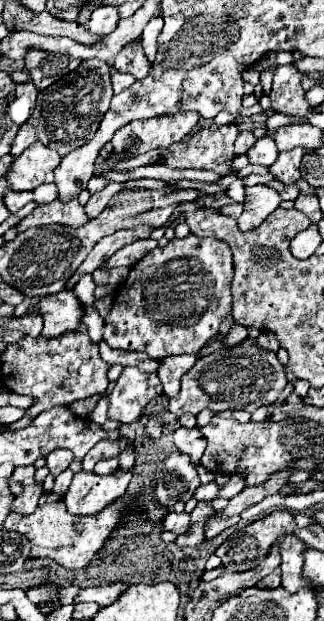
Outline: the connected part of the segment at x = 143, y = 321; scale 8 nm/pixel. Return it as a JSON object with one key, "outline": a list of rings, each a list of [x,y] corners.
{"outline":[[[189,235],[187,239],[171,239],[165,247],[157,247],[153,251],[149,251],[139,263],[135,263],[135,267],[131,267],[127,279],[123,281],[121,289],[115,293],[115,305],[111,307],[109,315],[105,317],[105,341],[107,345],[111,345],[113,349],[125,349],[125,351],[143,351],[147,353],[151,359],[155,361],[161,361],[165,357],[171,357],[171,355],[183,355],[183,353],[199,353],[199,349],[219,331],[219,325],[231,315],[231,279],[233,279],[233,255],[231,255],[231,249],[227,243],[219,241],[219,239],[213,239],[213,237],[197,237],[197,235]]]}

